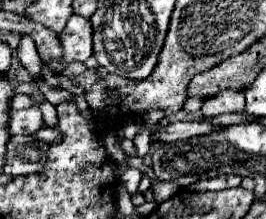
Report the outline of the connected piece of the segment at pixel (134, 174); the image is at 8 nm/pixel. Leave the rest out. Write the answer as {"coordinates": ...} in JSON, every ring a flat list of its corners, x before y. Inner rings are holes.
{"coordinates":[[128,167,128,169,126,169,122,175,120,175,120,181,122,181,124,189,126,189,130,195,138,193,140,179,142,179,142,173,140,173,138,169,134,169,134,167]]}

